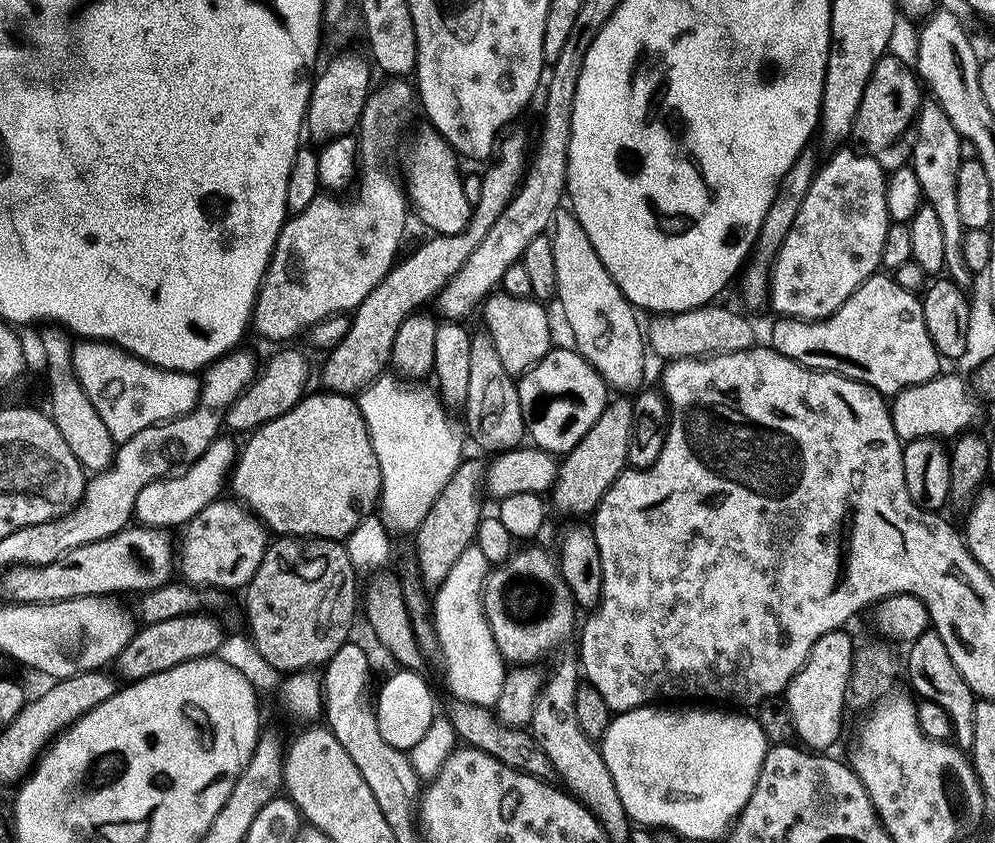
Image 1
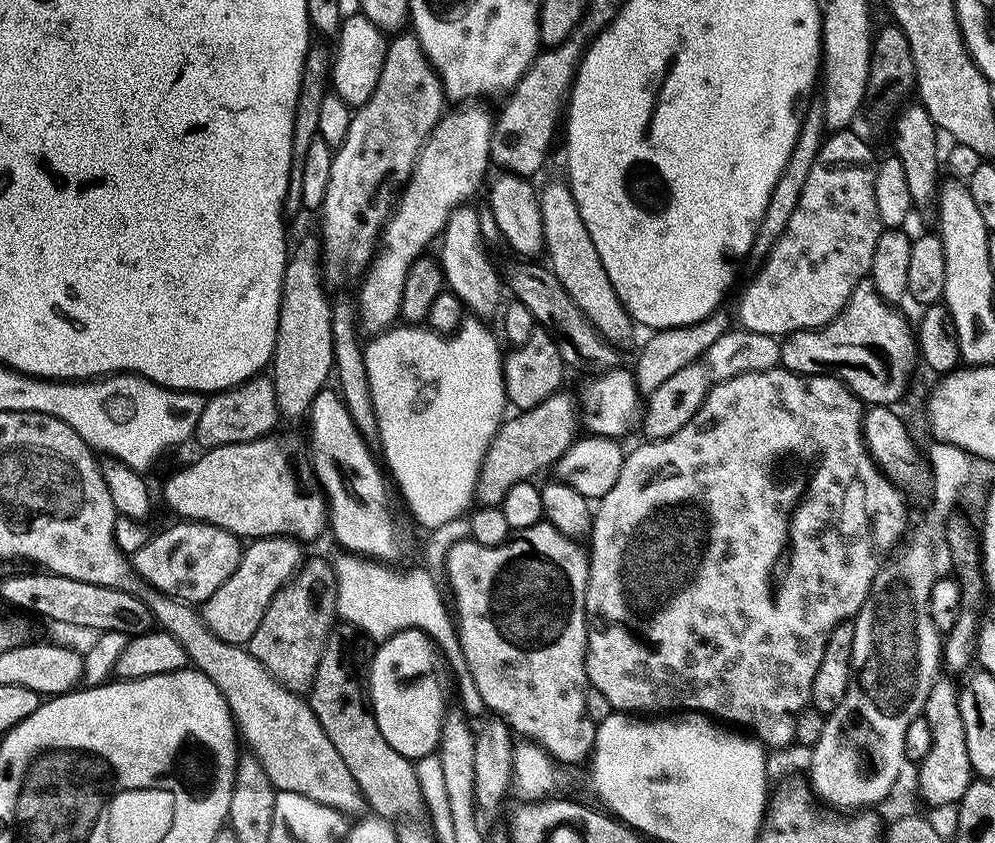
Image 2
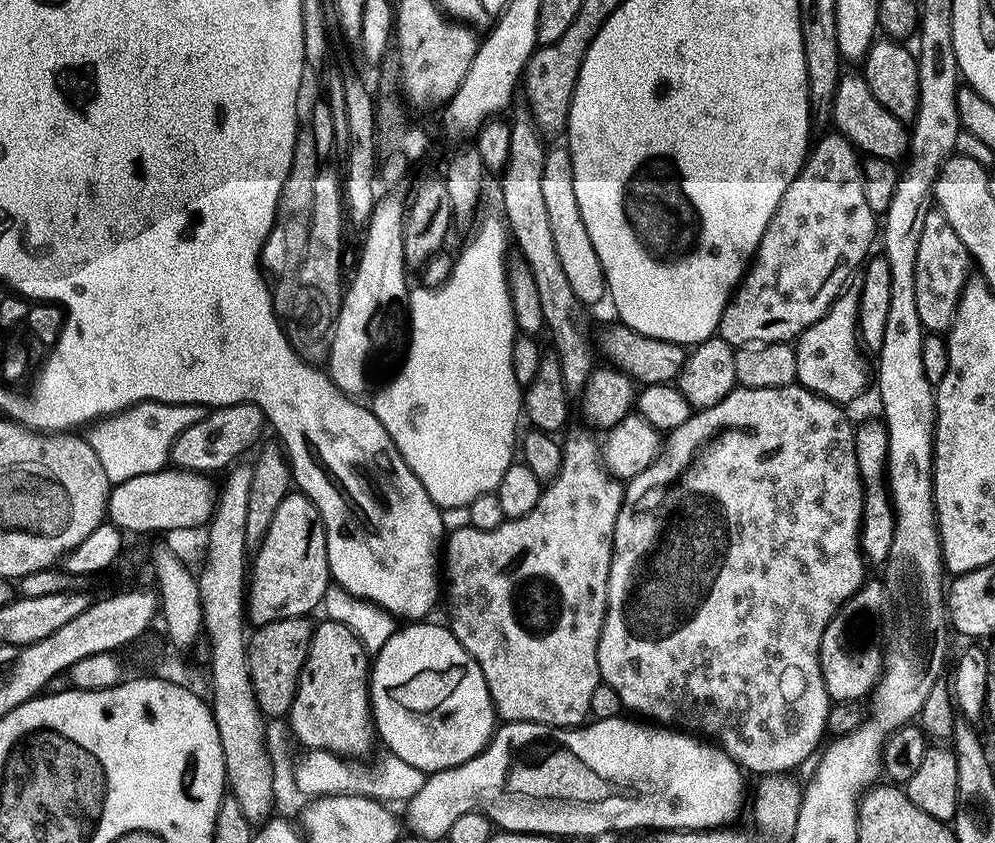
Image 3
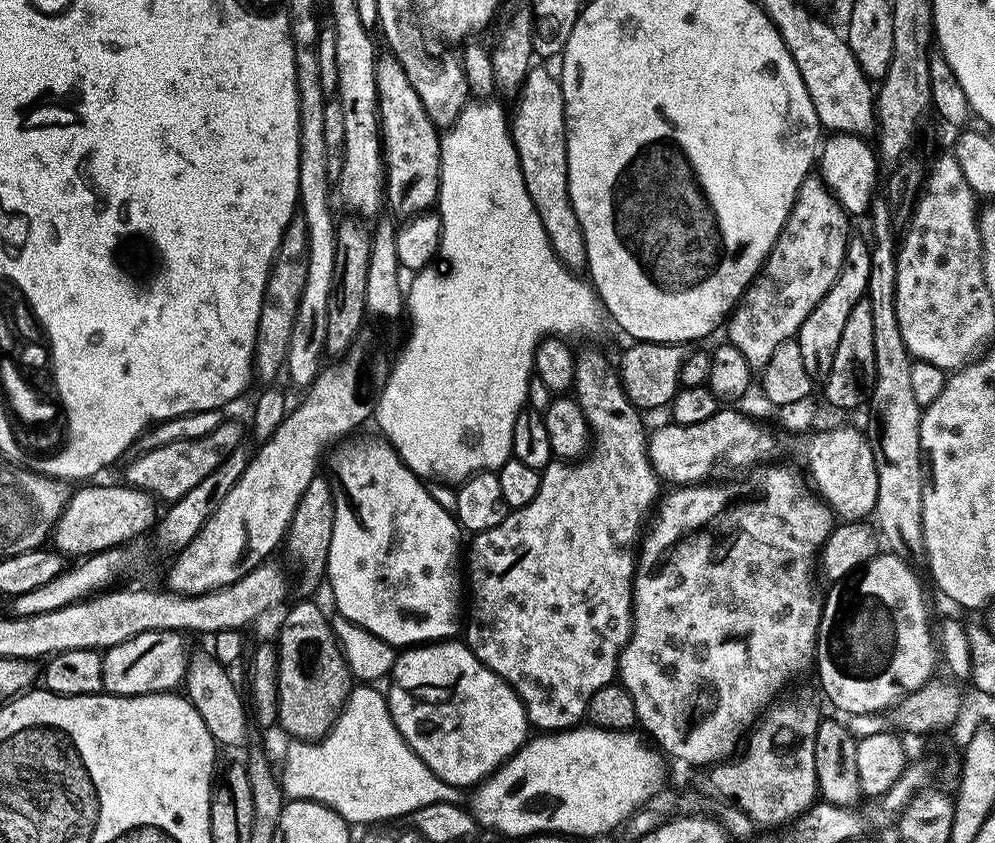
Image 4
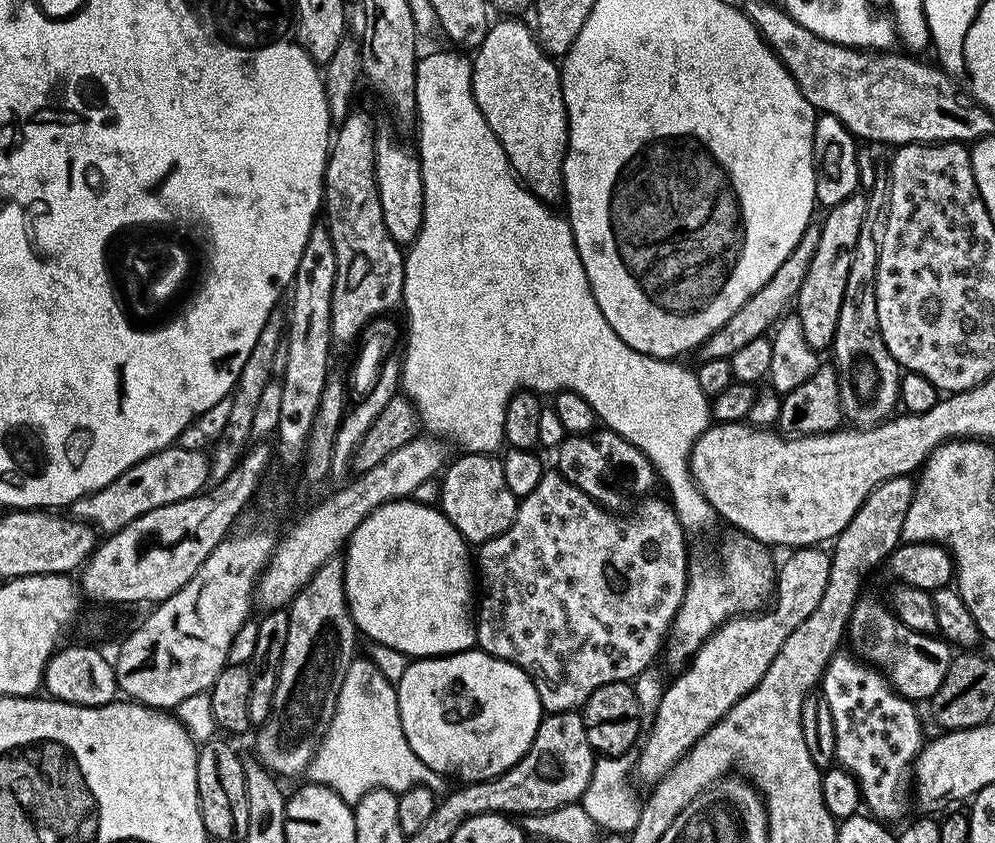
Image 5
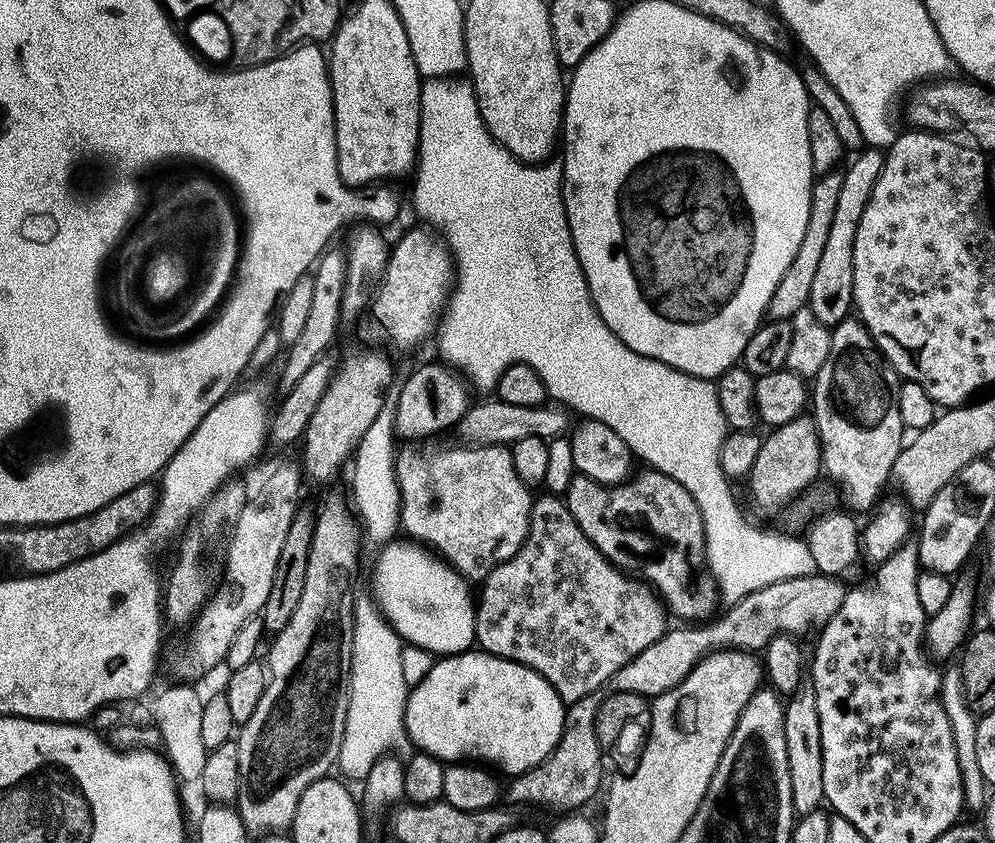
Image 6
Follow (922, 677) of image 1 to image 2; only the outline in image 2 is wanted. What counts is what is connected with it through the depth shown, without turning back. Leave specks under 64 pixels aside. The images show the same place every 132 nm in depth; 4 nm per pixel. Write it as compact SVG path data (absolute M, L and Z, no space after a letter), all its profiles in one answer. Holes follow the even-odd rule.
M937 678L932 683L922 713L922 717L929 723L932 741L929 753L918 764L920 773L916 776L916 784L920 787L921 798L932 808L959 804L962 794L966 794L974 779L970 754L966 751L966 729L962 726L962 713L958 710L960 690L955 679L945 679Z

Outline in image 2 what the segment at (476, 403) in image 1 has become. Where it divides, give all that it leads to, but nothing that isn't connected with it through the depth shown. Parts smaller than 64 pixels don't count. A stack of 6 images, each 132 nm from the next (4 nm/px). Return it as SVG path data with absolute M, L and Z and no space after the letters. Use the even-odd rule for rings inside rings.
M472 204L460 205L451 212L440 236L442 248L438 251L438 259L449 291L457 295L469 313L479 319L490 320L501 309L504 288L499 269L496 270L486 252L488 248L481 236L477 212L477 207Z

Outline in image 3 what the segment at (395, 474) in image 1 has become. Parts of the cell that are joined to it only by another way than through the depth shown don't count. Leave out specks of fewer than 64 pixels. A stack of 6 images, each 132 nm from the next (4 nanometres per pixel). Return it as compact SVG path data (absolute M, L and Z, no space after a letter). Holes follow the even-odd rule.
M499 215L488 216L476 228L476 233L468 240L468 245L460 252L460 257L455 257L455 264L449 277L444 284L436 288L425 286L413 287L408 297L408 306L410 309L410 339L406 344L406 355L403 357L404 365L400 368L400 373L381 390L375 393L376 401L370 404L373 412L376 413L378 422L386 426L386 434L398 446L406 466L410 466L412 473L426 486L426 494L436 503L441 510L450 507L466 507L474 498L478 498L487 492L495 492L498 482L502 482L502 474L512 463L518 452L518 433L516 427L522 424L522 388L515 381L514 369L511 366L511 350L514 349L515 340L518 335L516 318L512 309L512 299L508 293L508 269L506 261L508 256L508 244L510 248L510 233L506 227L505 221Z

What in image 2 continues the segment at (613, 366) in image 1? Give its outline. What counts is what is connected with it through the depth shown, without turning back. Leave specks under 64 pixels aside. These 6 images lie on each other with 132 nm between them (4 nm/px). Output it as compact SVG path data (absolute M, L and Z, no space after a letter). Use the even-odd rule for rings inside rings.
M563 179L552 180L538 192L540 209L542 210L542 230L544 231L544 251L547 263L553 274L566 286L566 294L574 298L578 310L594 322L594 326L613 344L623 345L623 340L632 336L634 321L632 315L622 306L614 286L610 282L610 274L606 274L606 266L602 266L602 258L598 258L598 250L594 246L594 238L590 238L590 230L586 230L586 222L582 222L582 214L578 214L578 202L574 202L574 194Z

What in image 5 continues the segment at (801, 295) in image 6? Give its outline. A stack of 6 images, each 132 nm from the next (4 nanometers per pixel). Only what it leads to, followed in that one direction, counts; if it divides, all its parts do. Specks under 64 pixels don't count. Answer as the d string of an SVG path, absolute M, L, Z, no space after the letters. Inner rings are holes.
M812 219L806 226L798 246L794 246L794 250L790 250L786 262L782 262L782 266L778 266L778 270L772 275L770 282L766 282L766 286L762 286L762 290L758 290L751 296L732 315L730 322L726 322L714 334L710 334L710 338L701 342L698 349L700 360L713 360L714 358L731 360L734 354L738 354L738 350L742 350L742 346L754 342L754 338L765 335L777 321L789 315L790 309L795 305L798 294L802 290L802 281L806 278L806 270L810 270L810 262L814 262L814 250L818 250L818 238L821 234L820 220Z

